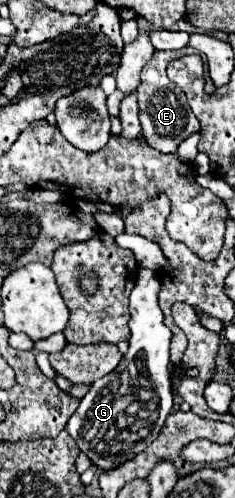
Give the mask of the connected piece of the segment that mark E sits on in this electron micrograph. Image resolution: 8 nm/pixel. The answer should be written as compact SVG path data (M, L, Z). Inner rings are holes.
M180 49L180 51L162 51L156 53L148 65L142 71L142 85L138 87L136 95L138 95L138 107L140 107L140 123L142 123L142 133L146 143L160 151L160 153L176 153L178 145L190 137L192 133L196 133L200 129L200 123L194 119L192 109L186 103L186 95L182 89L178 89L176 85L168 83L168 75L166 75L166 65L172 59L178 59L182 55L188 53L196 53L192 49Z

